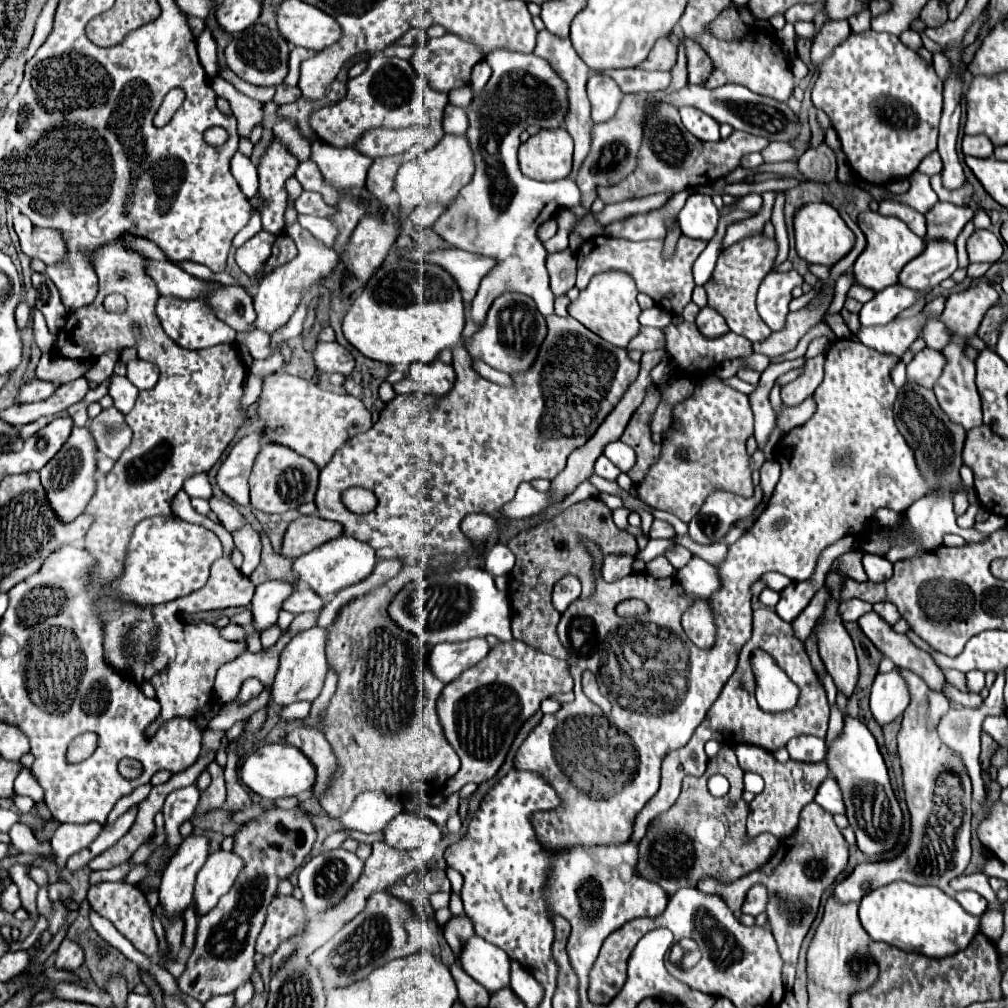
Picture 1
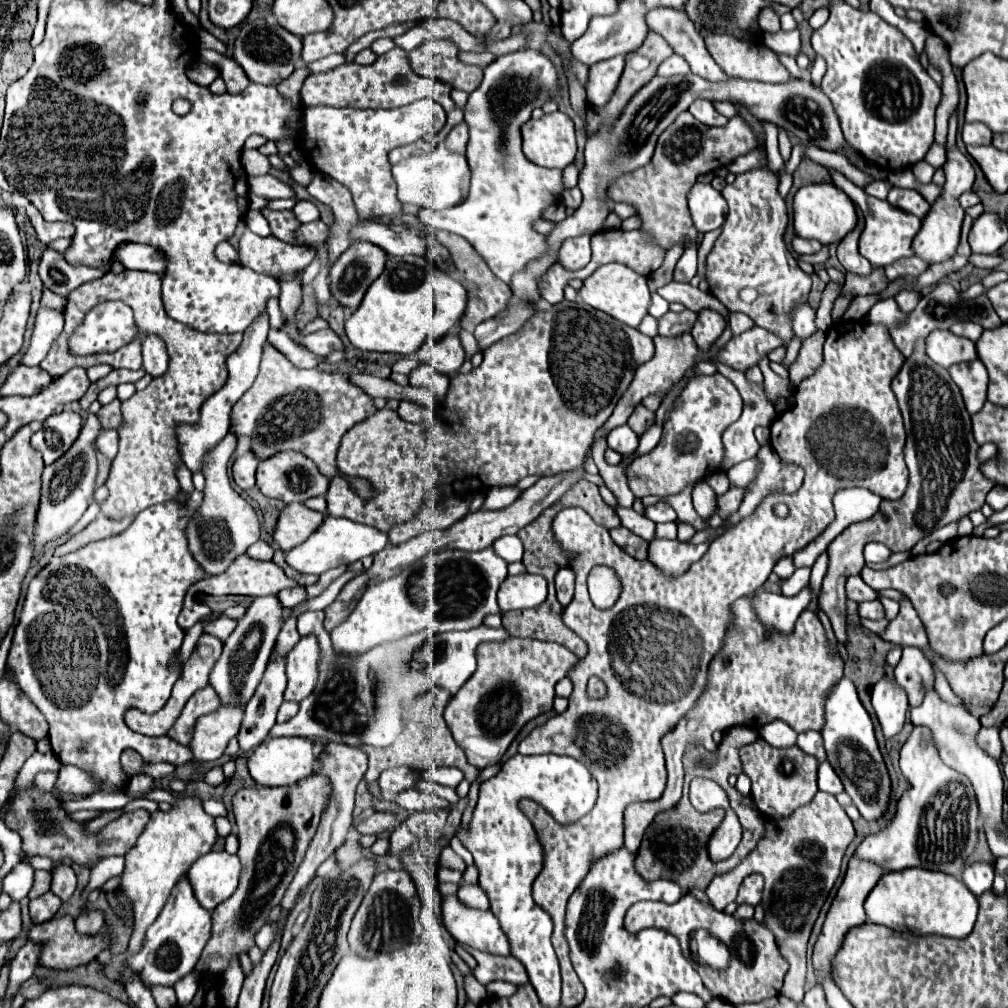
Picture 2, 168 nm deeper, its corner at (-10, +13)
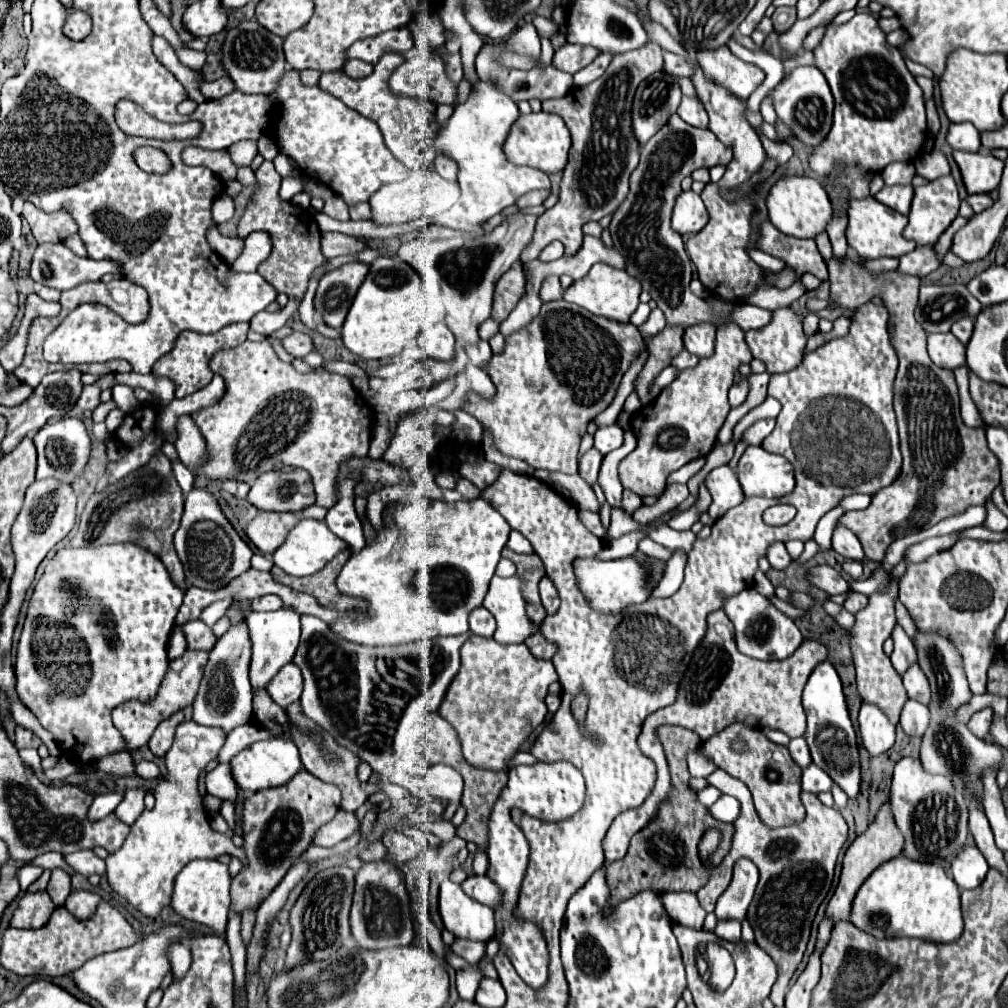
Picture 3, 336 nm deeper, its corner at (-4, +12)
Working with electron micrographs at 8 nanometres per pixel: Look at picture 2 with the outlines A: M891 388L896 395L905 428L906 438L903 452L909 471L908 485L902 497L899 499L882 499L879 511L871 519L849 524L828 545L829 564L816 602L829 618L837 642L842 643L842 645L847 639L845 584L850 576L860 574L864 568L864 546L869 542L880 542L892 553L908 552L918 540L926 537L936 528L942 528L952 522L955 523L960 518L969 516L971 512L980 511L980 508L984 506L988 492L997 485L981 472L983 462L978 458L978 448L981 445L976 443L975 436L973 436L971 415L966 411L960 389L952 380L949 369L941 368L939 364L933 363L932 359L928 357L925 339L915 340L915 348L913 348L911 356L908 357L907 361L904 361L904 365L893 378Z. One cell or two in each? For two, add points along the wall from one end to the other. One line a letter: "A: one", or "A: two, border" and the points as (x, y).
A: one

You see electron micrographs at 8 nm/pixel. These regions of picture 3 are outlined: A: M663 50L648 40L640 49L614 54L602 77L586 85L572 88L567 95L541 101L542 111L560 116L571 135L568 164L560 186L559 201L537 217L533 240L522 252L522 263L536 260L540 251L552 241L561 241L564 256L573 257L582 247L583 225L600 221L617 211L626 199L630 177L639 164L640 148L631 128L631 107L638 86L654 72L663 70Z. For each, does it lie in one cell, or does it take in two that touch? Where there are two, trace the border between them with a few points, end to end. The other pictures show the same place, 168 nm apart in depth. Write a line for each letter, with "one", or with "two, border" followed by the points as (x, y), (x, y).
A: one

